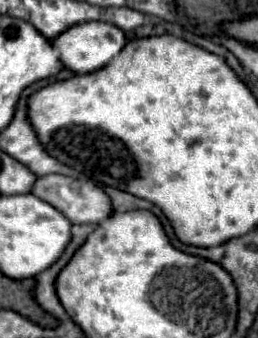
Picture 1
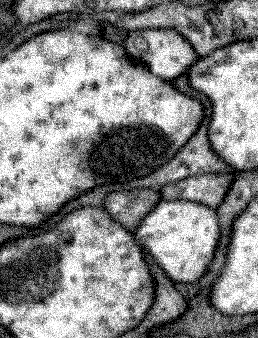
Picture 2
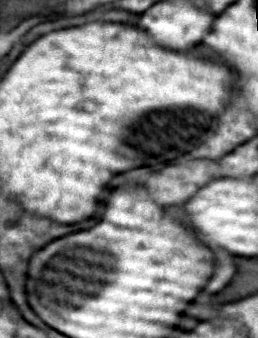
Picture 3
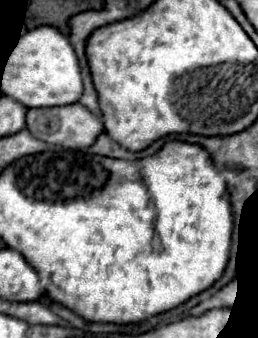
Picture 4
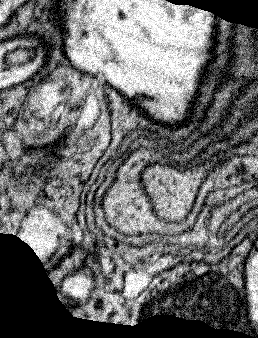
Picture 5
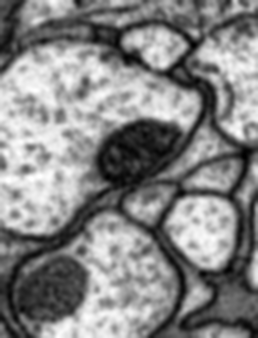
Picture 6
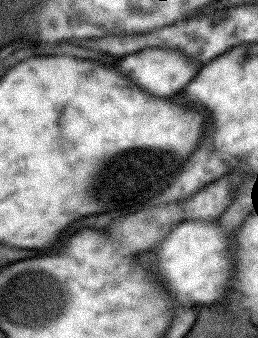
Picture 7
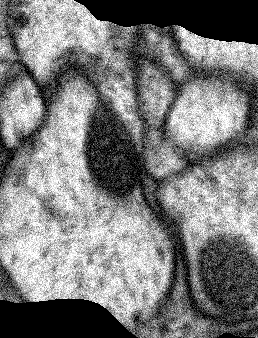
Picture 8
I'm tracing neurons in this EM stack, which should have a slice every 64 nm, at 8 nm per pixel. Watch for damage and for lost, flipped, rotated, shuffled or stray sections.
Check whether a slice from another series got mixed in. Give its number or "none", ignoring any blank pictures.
5

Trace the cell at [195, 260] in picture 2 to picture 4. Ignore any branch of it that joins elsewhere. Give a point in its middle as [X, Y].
[41, 68]

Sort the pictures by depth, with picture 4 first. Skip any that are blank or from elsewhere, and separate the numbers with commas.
4, 1, 3, 7, 8, 6, 2

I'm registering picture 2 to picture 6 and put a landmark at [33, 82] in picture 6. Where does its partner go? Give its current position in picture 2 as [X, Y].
[41, 70]

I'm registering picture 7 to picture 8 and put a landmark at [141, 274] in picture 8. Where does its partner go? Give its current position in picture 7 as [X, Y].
[6, 219]

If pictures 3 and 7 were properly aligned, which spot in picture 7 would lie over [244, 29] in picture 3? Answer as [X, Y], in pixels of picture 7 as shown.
[230, 78]

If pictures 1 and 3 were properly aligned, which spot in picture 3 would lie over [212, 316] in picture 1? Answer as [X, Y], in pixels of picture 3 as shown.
[53, 292]

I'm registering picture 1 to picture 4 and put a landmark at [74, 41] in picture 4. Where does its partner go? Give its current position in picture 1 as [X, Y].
[37, 275]

